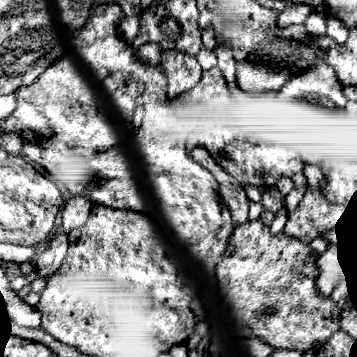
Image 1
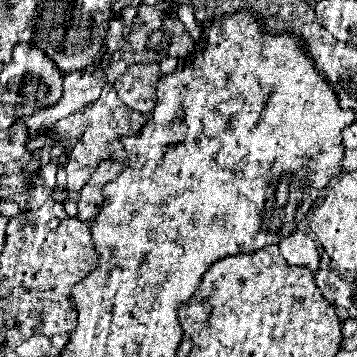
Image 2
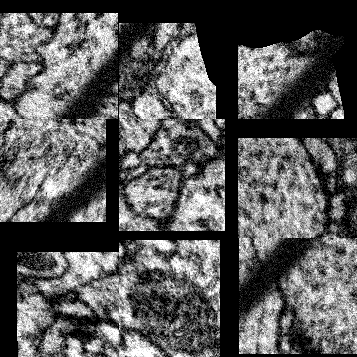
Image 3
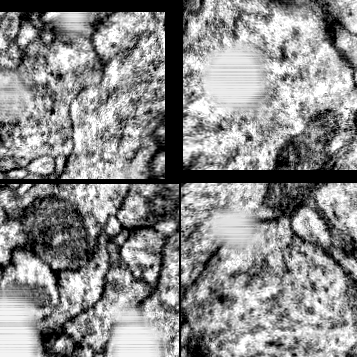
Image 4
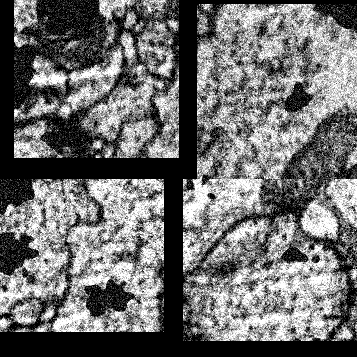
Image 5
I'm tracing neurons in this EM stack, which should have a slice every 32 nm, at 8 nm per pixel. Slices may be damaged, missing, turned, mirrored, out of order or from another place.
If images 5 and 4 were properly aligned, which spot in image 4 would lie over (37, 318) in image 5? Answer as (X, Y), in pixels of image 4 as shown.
(50, 172)

